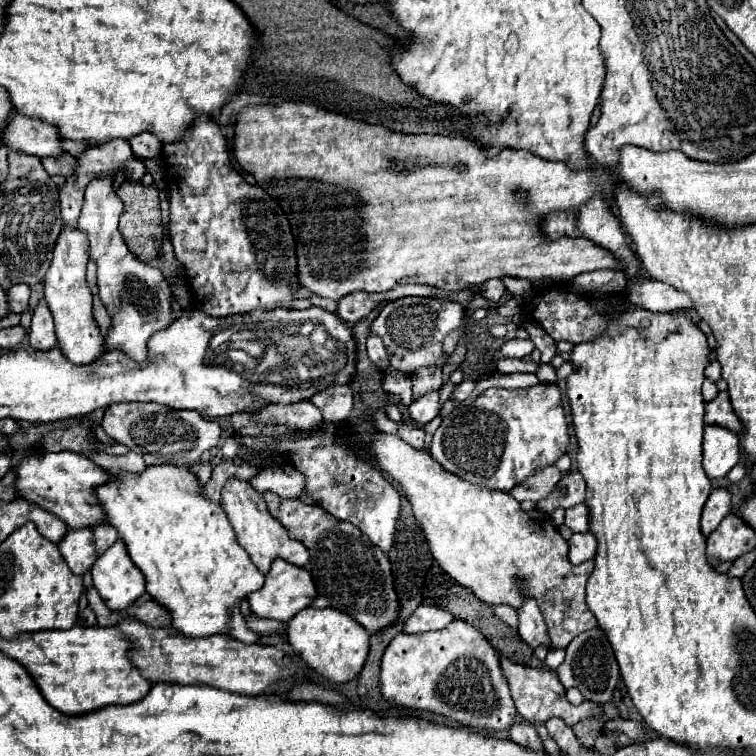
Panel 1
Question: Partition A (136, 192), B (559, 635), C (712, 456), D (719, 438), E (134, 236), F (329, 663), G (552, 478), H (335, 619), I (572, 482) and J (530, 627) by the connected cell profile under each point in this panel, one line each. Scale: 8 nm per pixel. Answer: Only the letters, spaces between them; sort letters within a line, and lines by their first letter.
A E
B
C D
F H
G
I
J

